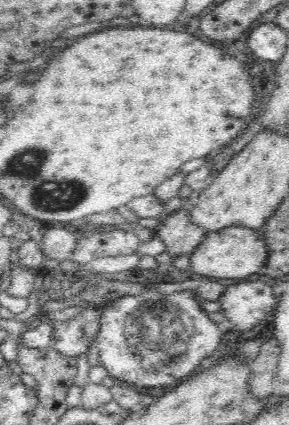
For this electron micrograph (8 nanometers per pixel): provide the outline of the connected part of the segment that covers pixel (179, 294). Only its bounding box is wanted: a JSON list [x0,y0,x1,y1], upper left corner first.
[95,282,225,391]

